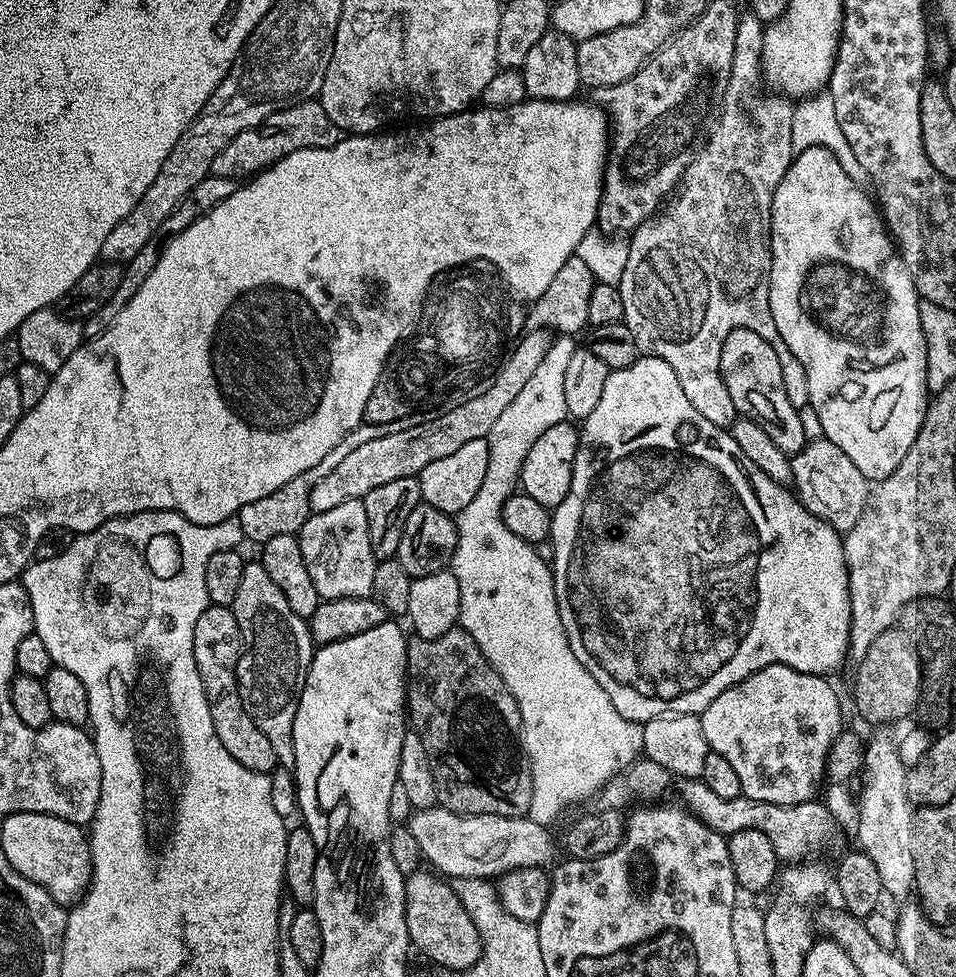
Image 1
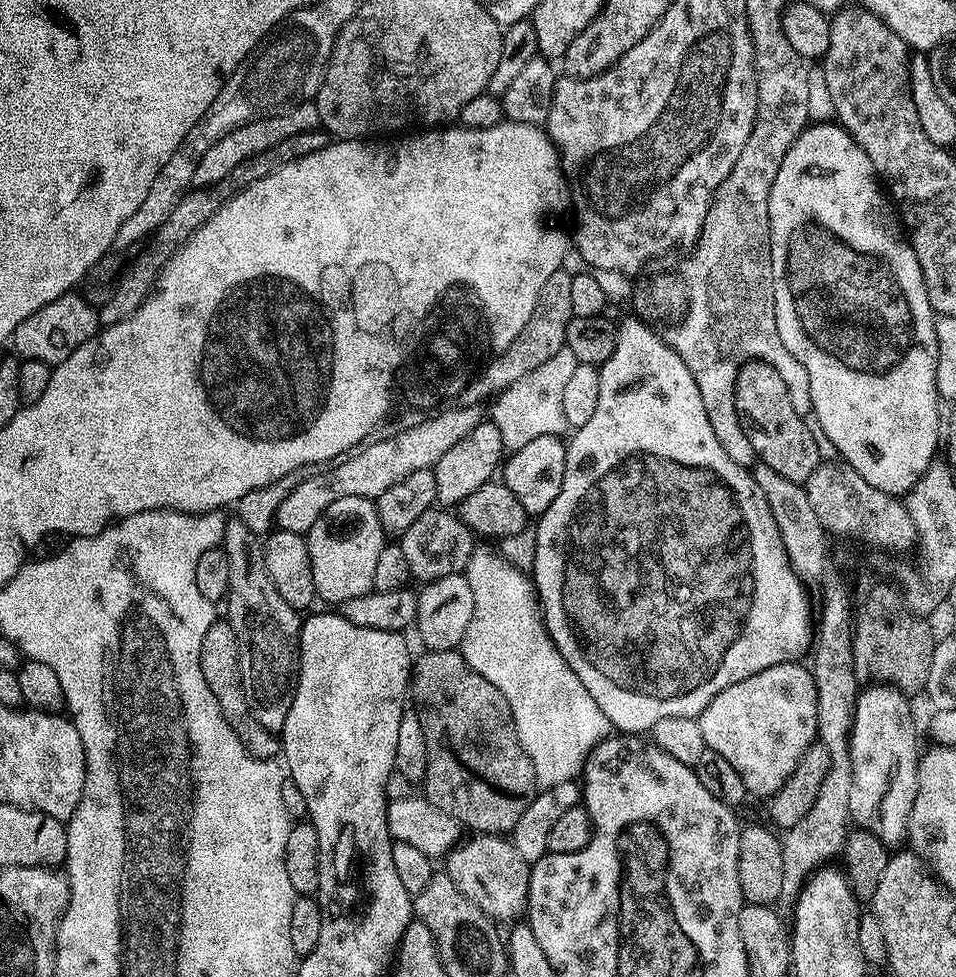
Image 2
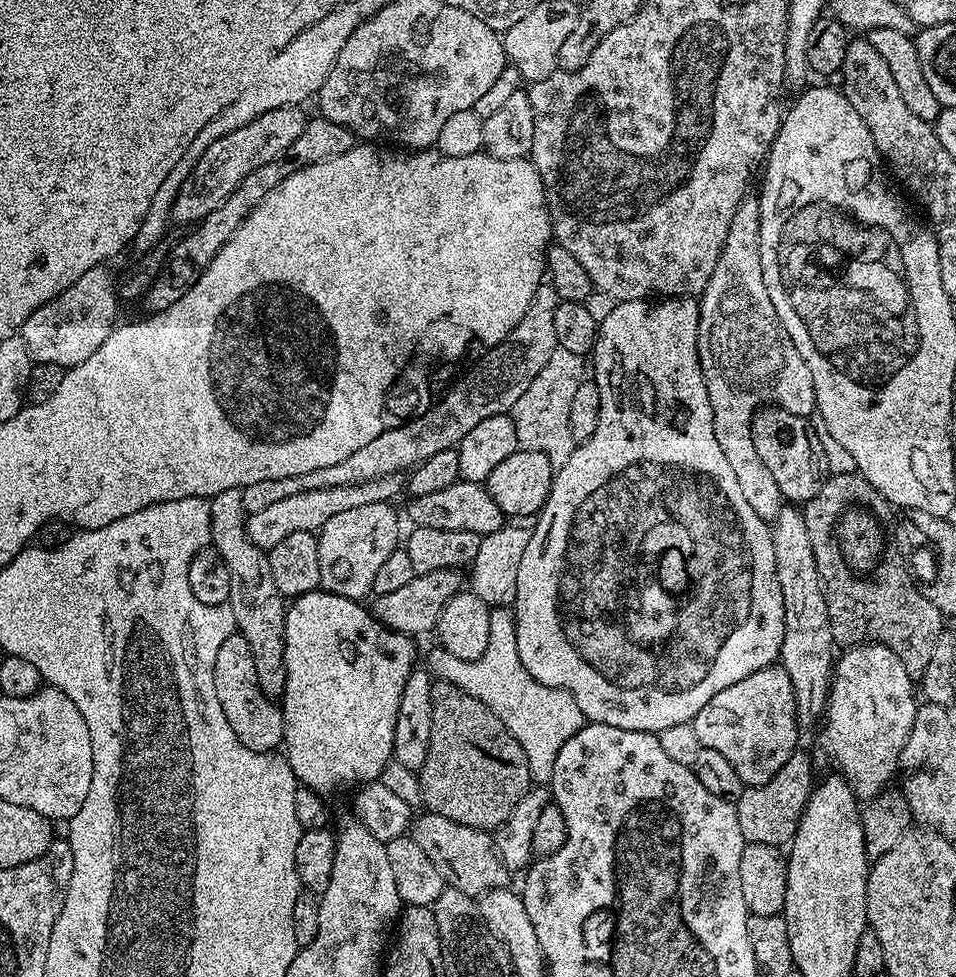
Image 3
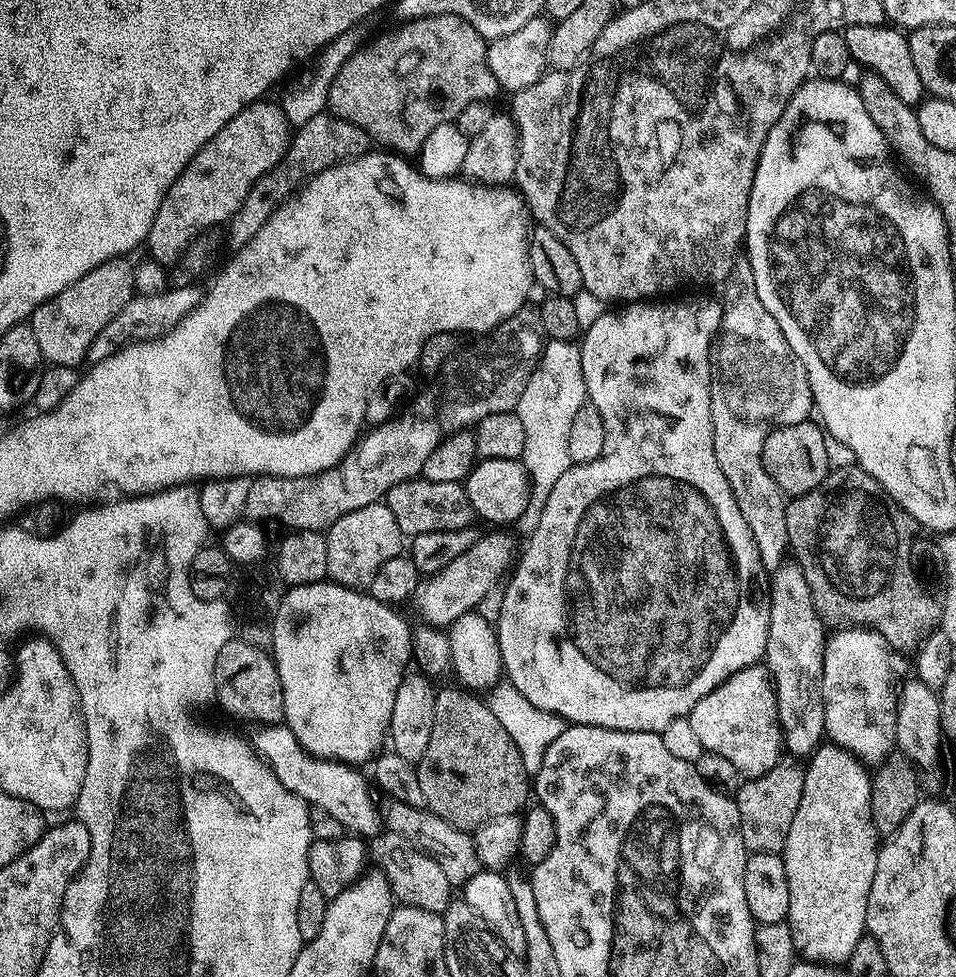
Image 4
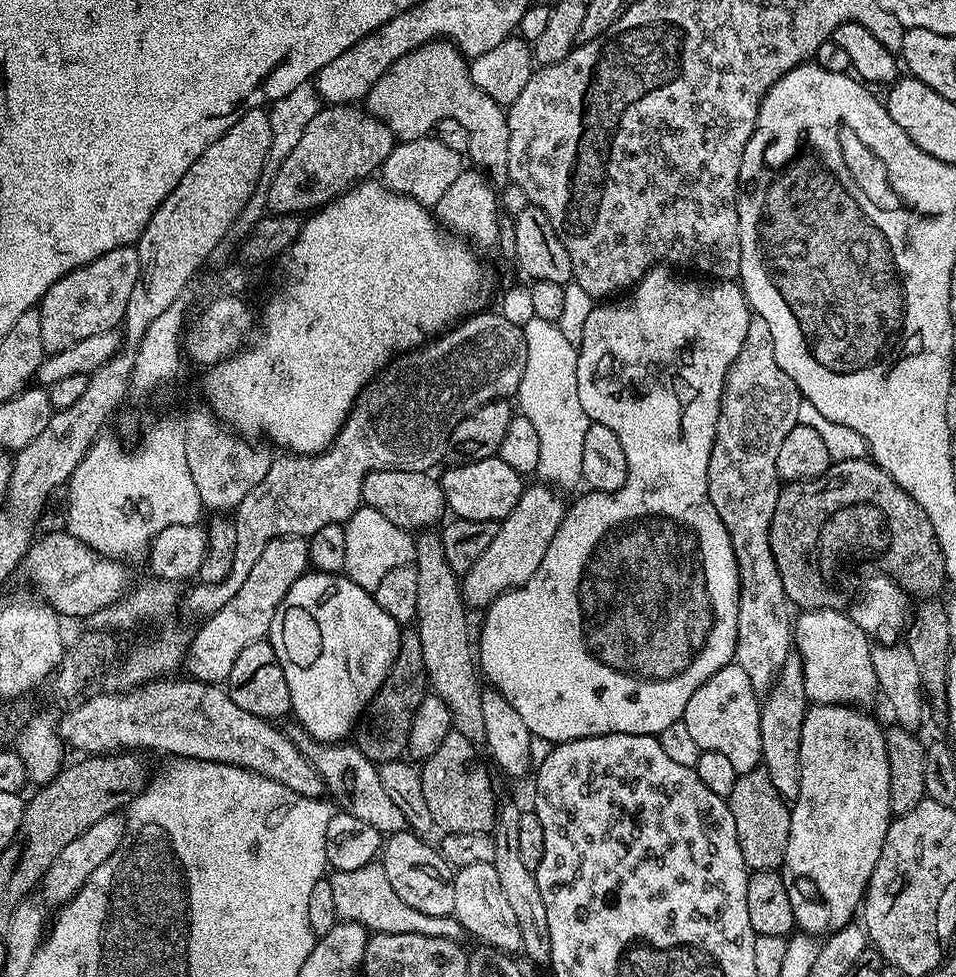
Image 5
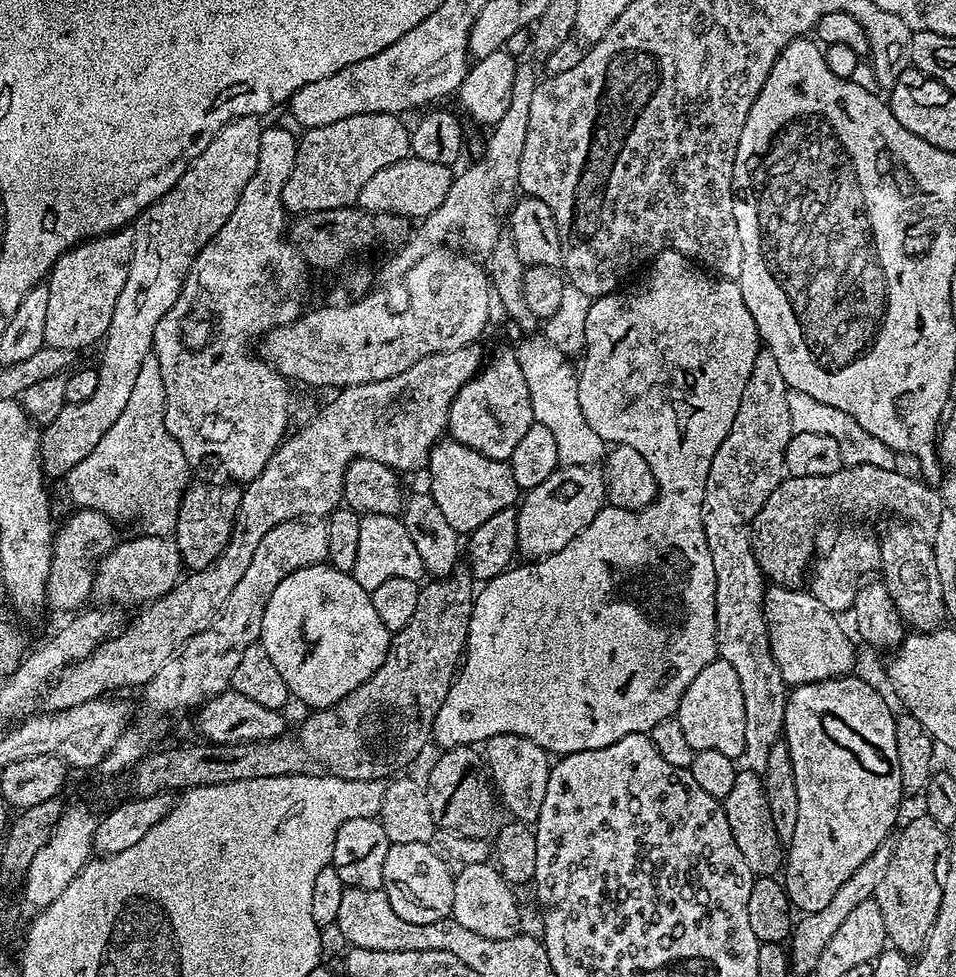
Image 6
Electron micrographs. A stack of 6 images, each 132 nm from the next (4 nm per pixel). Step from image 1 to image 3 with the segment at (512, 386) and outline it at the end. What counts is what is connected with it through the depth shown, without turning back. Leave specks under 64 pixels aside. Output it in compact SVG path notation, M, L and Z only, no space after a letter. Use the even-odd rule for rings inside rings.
M399 475L383 476L367 480L361 484L350 486L330 486L326 490L306 490L302 494L290 494L290 498L282 498L266 510L258 510L247 517L248 537L254 546L270 549L278 546L282 538L295 532L319 533L320 527L334 514L342 514L342 510L354 510L354 506L370 506L371 504L386 504L402 492L402 480Z

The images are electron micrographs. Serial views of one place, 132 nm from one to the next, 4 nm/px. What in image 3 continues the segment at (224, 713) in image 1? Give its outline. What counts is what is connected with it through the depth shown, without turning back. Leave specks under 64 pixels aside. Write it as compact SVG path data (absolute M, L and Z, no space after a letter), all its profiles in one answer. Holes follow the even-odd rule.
M233 634L218 646L218 658L214 658L214 690L216 703L222 706L230 730L246 746L255 752L276 752L284 743L284 710L273 697L262 694L258 686L258 674L254 674L254 654L246 646L246 638Z

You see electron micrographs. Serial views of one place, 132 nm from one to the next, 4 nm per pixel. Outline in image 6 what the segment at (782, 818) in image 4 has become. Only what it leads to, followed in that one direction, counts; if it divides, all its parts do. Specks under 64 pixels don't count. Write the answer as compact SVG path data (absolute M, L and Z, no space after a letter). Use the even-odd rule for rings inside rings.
M737 771L734 787L723 800L726 822L730 822L730 834L734 834L734 842L738 842L738 850L750 866L753 877L775 877L786 863L786 848L774 830L774 822L770 819L770 802L766 802L764 781L755 772Z

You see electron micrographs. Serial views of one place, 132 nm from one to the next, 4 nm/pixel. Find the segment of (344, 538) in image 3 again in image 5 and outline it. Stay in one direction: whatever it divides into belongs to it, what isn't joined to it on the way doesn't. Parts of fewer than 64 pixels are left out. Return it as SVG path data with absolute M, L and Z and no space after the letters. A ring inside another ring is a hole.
M361 506L344 524L346 534L346 558L344 572L366 591L375 593L378 582L394 566L412 564L416 558L416 542L413 533L406 528L394 526L390 518L378 514L378 510Z

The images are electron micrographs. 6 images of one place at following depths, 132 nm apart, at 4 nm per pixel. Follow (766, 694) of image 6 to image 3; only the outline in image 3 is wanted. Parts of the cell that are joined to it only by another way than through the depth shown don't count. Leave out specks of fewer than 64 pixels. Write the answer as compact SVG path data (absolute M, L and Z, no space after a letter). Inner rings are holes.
M755 195L745 196L738 206L730 222L726 242L720 251L718 266L714 266L714 274L710 274L710 282L700 293L698 303L700 321L696 349L706 382L706 394L710 394L710 410L714 414L714 434L718 438L718 446L722 446L722 454L726 454L726 462L730 462L730 470L734 470L734 478L738 478L738 486L742 489L746 502L750 502L758 518L771 522L776 519L778 510L782 507L782 497L778 490L778 482L774 482L770 470L762 466L762 458L758 458L754 450L754 442L750 435L752 420L756 417L758 409L767 404L785 408L795 416L811 417L810 414L816 412L816 395L810 366L806 366L802 354L798 354L798 350L790 342L774 310L774 302L770 302L770 294L762 278L760 202Z

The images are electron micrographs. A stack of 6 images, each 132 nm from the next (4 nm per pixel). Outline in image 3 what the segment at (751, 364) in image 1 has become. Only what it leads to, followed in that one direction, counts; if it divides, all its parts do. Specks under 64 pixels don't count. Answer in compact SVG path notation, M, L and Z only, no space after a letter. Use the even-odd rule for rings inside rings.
M764 406L757 411L756 417L752 420L752 431L750 433L754 442L754 450L758 458L762 458L762 466L770 470L770 475L774 477L774 482L778 482L778 490L785 501L791 502L796 506L807 504L814 494L818 494L822 483L822 457L814 443L813 433L808 433L805 417L795 416L786 411L785 408L775 406Z

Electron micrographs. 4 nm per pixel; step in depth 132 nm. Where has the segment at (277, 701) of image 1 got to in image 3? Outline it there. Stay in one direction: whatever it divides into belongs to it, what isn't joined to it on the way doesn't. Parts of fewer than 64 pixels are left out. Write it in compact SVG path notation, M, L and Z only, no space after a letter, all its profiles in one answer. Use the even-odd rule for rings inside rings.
M241 489L222 490L222 494L208 500L208 505L212 531L211 547L215 548L218 554L222 554L222 562L226 562L226 570L230 570L230 594L227 605L234 614L236 632L242 638L246 638L246 646L250 646L250 654L254 654L254 674L258 674L258 686L262 694L273 698L283 697L286 686L286 600L281 596L278 586L274 586L268 553L265 549L254 546L254 542L250 542Z

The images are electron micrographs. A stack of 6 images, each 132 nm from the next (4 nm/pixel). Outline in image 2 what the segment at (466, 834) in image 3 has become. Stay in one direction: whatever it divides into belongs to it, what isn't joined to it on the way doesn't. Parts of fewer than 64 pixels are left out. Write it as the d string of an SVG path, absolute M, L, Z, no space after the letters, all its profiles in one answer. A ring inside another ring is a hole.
M476 834L471 838L473 840L461 839L456 847L448 853L446 875L452 879L454 886L458 886L458 890L462 890L462 894L466 894L466 898L470 898L470 902L474 902L474 906L481 908L493 920L512 922L523 917L528 907L528 891L532 873L529 861L524 860L522 854L518 854L518 850L512 845L511 839L505 838L503 835Z

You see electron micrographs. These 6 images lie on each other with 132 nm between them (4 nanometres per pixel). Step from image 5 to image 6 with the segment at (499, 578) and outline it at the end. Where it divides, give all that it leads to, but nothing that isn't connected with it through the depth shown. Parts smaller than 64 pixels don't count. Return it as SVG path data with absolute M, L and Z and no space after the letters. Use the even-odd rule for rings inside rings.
M582 464L557 466L538 486L527 489L516 508L518 518L519 555L524 558L543 558L562 550L599 514L606 504L604 473L599 467Z

